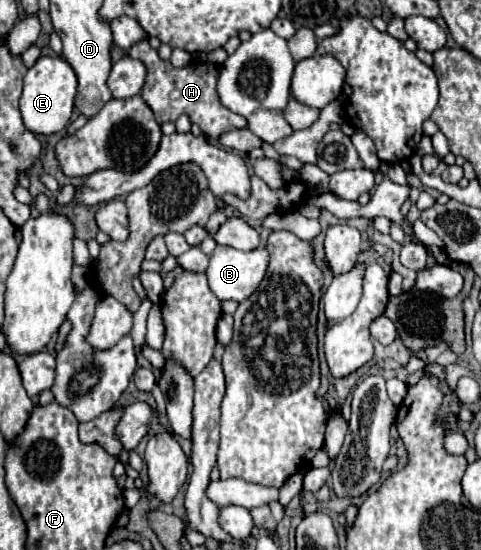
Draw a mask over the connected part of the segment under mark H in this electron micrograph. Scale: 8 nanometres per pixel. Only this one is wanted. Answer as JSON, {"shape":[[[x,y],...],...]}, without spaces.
{"shape":[[[140,41],[130,51],[126,51],[126,55],[132,59],[140,59],[146,65],[146,83],[144,83],[140,95],[154,111],[156,121],[160,125],[166,121],[176,123],[176,119],[180,115],[188,115],[190,121],[196,123],[212,143],[218,143],[222,133],[246,127],[246,123],[244,123],[244,119],[240,119],[240,115],[228,111],[226,107],[220,107],[220,101],[216,99],[216,75],[218,75],[216,65],[190,63],[188,67],[176,69],[176,67],[172,67],[170,61],[160,59],[158,53],[148,45],[148,41]]]}

